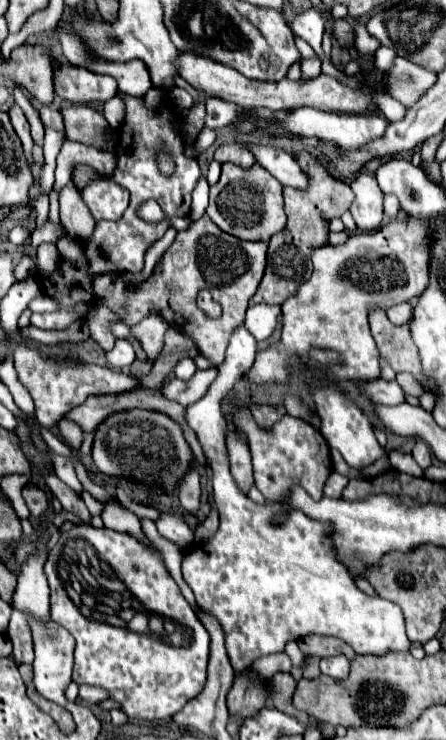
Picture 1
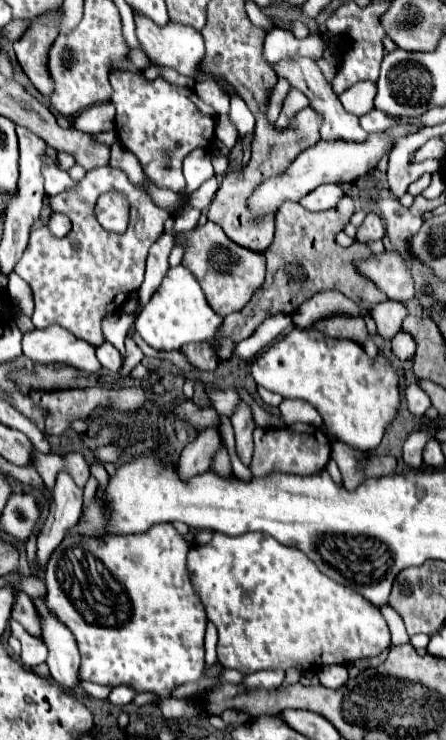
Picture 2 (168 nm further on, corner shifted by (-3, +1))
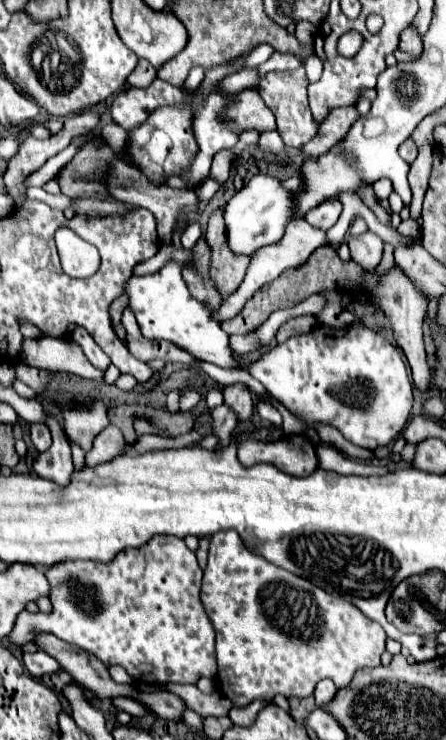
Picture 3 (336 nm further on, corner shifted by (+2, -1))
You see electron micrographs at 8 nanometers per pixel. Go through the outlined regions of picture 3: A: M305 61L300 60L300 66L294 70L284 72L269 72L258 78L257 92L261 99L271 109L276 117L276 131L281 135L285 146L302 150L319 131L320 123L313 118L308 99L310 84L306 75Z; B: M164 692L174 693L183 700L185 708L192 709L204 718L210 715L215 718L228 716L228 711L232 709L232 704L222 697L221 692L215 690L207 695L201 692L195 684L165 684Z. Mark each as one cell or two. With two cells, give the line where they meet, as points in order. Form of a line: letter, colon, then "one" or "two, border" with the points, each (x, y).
A: one
B: one

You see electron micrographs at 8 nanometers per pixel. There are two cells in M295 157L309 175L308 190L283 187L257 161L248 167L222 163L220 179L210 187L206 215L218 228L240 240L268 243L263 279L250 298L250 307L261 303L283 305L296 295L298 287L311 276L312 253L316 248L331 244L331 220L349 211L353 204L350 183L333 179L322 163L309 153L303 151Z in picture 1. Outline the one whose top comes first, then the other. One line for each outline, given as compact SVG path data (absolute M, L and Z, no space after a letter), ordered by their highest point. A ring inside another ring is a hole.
M303 151L295 157L302 170L309 175L309 187L308 190L295 190L288 187L283 189L286 226L281 232L274 234L268 242L263 279L254 296L250 298L250 307L261 303L283 305L288 298L296 295L298 287L311 276L312 253L316 248L331 244L331 220L349 211L353 204L350 183L333 179L322 163L309 153Z
M253 161L248 167L239 167L231 162L222 163L220 179L214 186L210 187L206 215L226 234L232 234L233 237L249 242L268 243L274 234L281 232L286 226L283 189L283 185L257 161Z

